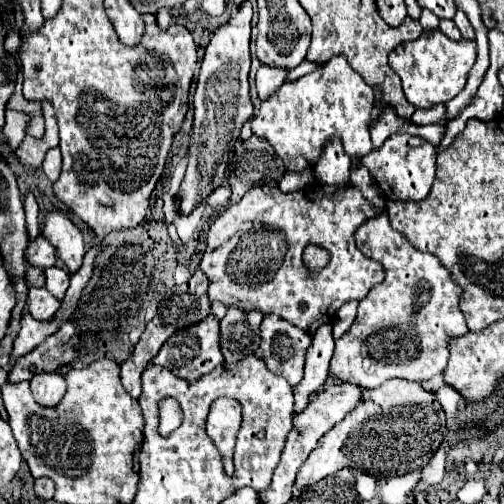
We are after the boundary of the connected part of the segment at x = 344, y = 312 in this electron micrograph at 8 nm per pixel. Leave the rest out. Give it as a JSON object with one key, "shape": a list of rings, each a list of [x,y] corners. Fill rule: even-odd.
{"shape":[[[350,300],[346,302],[338,312],[336,312],[336,322],[334,322],[334,338],[340,338],[354,322],[356,318],[356,306],[358,302],[356,300]]]}

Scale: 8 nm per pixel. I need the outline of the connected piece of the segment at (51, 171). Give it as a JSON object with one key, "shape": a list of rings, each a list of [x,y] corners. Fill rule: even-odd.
{"shape":[[[50,148],[44,156],[44,174],[52,180],[58,178],[60,174],[60,162],[62,162],[62,156],[60,156],[60,150],[58,148]]]}

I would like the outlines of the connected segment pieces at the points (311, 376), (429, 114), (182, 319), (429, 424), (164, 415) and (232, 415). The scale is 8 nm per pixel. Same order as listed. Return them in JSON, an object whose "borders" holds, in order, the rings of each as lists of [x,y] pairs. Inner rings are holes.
{"borders":[[[[322,324],[316,334],[314,342],[305,358],[304,377],[293,387],[294,412],[302,412],[309,402],[310,394],[314,394],[328,378],[330,358],[334,350],[334,338],[330,324]]],[[[434,106],[434,108],[428,108],[428,110],[416,110],[414,116],[410,118],[412,124],[434,124],[434,122],[444,122],[444,106]]],[[[196,270],[196,274],[194,274],[188,282],[184,282],[184,284],[180,284],[180,286],[174,286],[172,294],[162,302],[158,314],[146,324],[146,330],[144,330],[140,342],[136,344],[132,356],[130,356],[130,358],[122,364],[122,368],[120,368],[122,384],[124,384],[124,388],[128,390],[128,394],[130,394],[134,400],[138,400],[138,398],[140,398],[140,392],[142,392],[142,388],[140,388],[142,370],[146,370],[148,362],[158,354],[158,350],[162,348],[162,344],[164,344],[176,330],[180,330],[180,328],[184,328],[184,326],[198,324],[198,322],[202,322],[202,318],[206,318],[206,316],[210,316],[208,278],[206,278],[206,274],[202,274],[202,270]]],[[[390,380],[382,384],[380,388],[374,390],[364,390],[358,406],[346,414],[342,422],[338,422],[330,432],[326,432],[320,440],[316,450],[308,456],[308,460],[302,464],[298,476],[296,476],[296,488],[306,488],[314,482],[320,482],[322,478],[342,470],[342,468],[352,468],[352,470],[362,470],[372,476],[390,476],[396,474],[396,468],[409,466],[408,471],[426,465],[440,446],[443,434],[438,431],[445,427],[445,413],[441,408],[436,396],[428,390],[424,390],[418,382],[408,382],[408,380]],[[396,454],[412,454],[408,460],[394,460]]],[[[164,398],[160,402],[160,434],[168,436],[182,422],[182,410],[174,398]]],[[[218,398],[209,410],[206,434],[218,448],[226,474],[234,474],[233,452],[242,426],[242,406],[234,398]]]]}

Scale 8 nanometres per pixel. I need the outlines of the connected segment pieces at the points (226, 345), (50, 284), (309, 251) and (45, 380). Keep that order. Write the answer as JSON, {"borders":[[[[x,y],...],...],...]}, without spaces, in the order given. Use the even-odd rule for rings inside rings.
{"borders":[[[[228,308],[220,328],[220,350],[228,364],[252,356],[260,346],[260,322],[264,314],[258,310],[244,312]]],[[[52,266],[52,268],[46,268],[44,270],[46,274],[46,290],[56,296],[58,300],[64,298],[68,286],[70,286],[70,274],[58,266]]],[[[308,246],[304,252],[304,260],[306,260],[306,268],[310,274],[318,274],[318,270],[322,270],[328,264],[328,252],[316,246]]],[[[58,372],[35,374],[29,384],[36,402],[42,406],[56,406],[66,392],[64,376]]]]}

